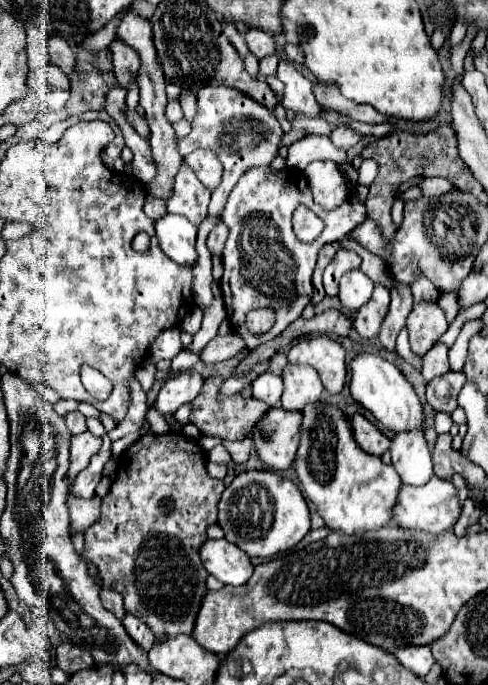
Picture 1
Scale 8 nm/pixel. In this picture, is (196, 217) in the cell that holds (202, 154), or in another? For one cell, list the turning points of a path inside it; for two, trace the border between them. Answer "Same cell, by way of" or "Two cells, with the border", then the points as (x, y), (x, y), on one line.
Two cells, with the border (183, 162), (193, 170), (199, 181), (212, 192)

